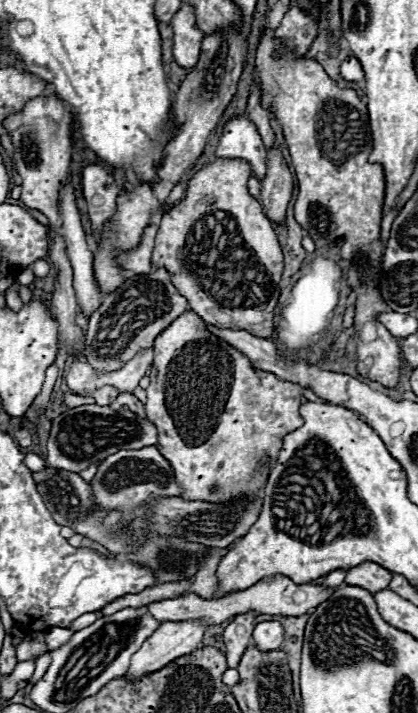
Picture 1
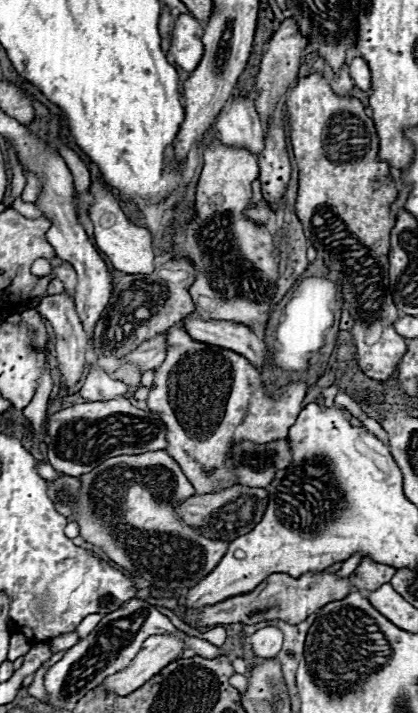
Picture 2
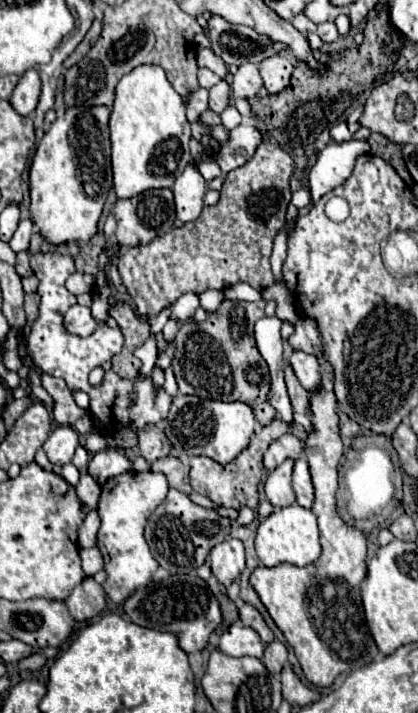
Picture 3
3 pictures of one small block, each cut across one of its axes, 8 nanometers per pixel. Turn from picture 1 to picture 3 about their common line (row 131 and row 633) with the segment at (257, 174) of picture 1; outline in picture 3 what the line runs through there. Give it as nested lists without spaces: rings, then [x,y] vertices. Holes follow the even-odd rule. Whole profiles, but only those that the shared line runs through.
[[[236,622],[220,636],[218,650],[228,654],[228,656],[254,656],[254,658],[262,658],[264,644],[262,644],[260,636],[256,634],[256,630]]]

